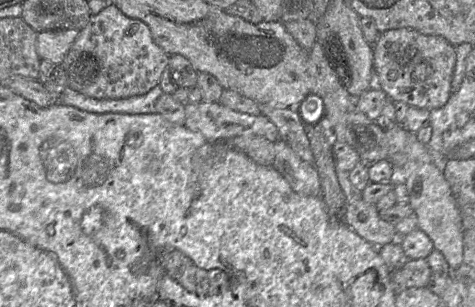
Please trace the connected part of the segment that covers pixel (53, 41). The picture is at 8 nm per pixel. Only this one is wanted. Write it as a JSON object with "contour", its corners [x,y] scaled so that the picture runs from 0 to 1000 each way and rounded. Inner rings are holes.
{"contour":[[[126,94],[99,98],[80,107],[76,166],[86,192],[101,195],[114,212],[126,212],[168,98]]]}

